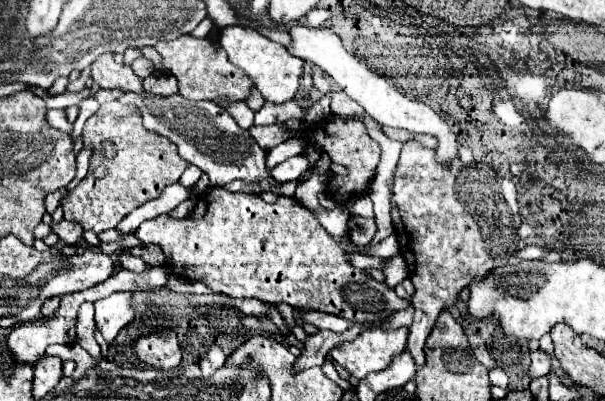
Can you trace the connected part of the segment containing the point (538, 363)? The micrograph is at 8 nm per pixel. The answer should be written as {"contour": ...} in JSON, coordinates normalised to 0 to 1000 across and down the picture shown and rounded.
{"contour":[[[889,873],[889,878],[879,878],[876,893],[879,893],[879,908],[876,908],[873,938],[876,938],[879,948],[883,948],[883,943],[893,943],[893,938],[902,938],[906,923],[909,923],[909,898],[906,898],[906,888],[902,888],[896,873]]]}

